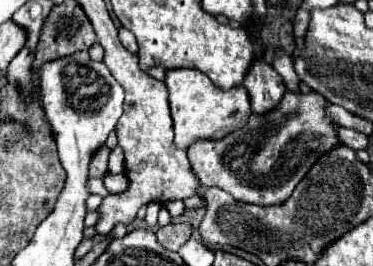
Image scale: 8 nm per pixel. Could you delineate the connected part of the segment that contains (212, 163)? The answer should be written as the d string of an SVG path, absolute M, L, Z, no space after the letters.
M286 91L274 111L262 115L252 113L244 127L232 131L224 139L200 139L192 143L188 147L188 157L192 159L192 167L196 169L202 187L220 187L236 201L254 205L280 205L282 201L286 201L292 195L294 187L316 163L316 159L320 159L326 151L332 151L334 147L342 145L342 141L338 139L338 123L332 121L326 113L326 103L328 101L316 91Z

